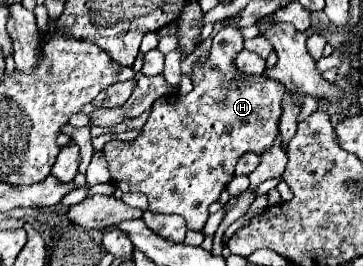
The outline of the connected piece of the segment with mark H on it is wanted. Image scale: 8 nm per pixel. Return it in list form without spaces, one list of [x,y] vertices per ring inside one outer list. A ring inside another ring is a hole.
[[[217,33],[217,37],[213,39],[213,47],[211,47],[211,55],[209,55],[209,61],[207,61],[207,65],[205,67],[197,67],[197,65],[193,65],[193,91],[189,93],[189,95],[165,95],[165,97],[159,97],[155,103],[153,103],[153,111],[151,111],[151,115],[149,115],[149,119],[147,119],[147,123],[145,123],[145,127],[143,127],[143,133],[137,137],[137,139],[133,139],[133,141],[111,141],[111,143],[107,143],[105,145],[105,149],[103,149],[103,153],[105,153],[105,157],[107,157],[107,163],[109,163],[109,171],[111,171],[111,177],[113,177],[113,181],[115,181],[115,187],[117,189],[121,189],[123,193],[127,193],[127,191],[139,191],[139,193],[145,193],[147,195],[147,199],[149,199],[149,211],[151,213],[165,213],[165,215],[171,215],[171,213],[175,213],[175,215],[181,215],[185,221],[187,221],[187,229],[203,229],[203,225],[205,225],[205,221],[207,221],[207,217],[209,217],[209,205],[213,203],[213,201],[217,201],[219,199],[219,195],[221,195],[221,191],[227,187],[227,183],[233,179],[233,171],[235,171],[235,163],[237,163],[237,159],[243,155],[243,153],[247,153],[247,151],[255,151],[255,153],[263,153],[263,151],[267,151],[271,145],[273,145],[273,141],[275,141],[275,137],[277,137],[277,121],[279,121],[279,117],[281,117],[281,97],[283,97],[283,85],[279,83],[279,81],[273,81],[273,79],[269,79],[267,75],[243,75],[237,67],[235,67],[235,63],[233,63],[233,59],[235,59],[235,55],[237,55],[237,51],[233,53],[233,45],[229,43],[229,37],[241,37],[241,33]]]

